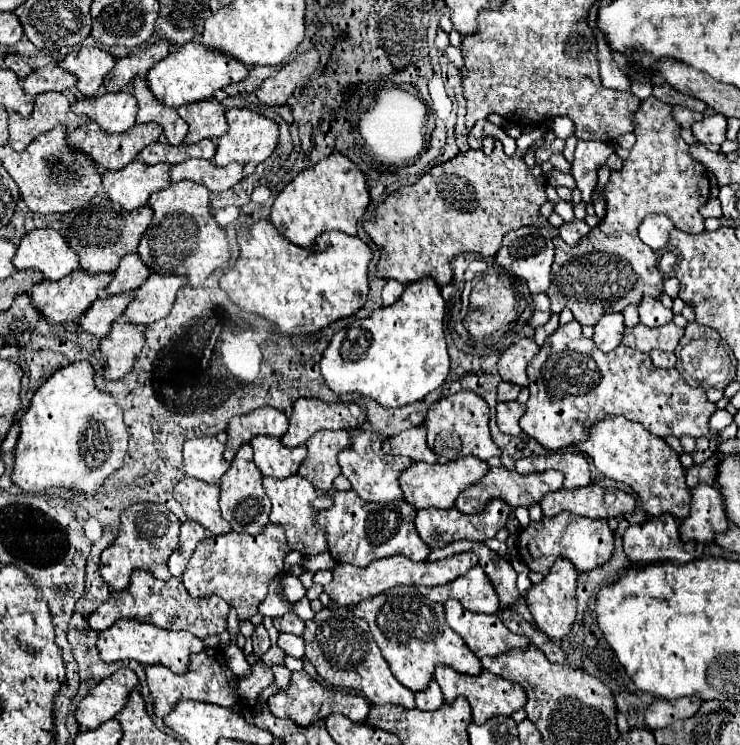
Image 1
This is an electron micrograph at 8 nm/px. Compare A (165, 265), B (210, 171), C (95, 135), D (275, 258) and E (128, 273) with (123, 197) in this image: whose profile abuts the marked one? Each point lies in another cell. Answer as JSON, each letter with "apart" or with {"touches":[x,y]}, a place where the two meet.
{"A":{"touches":[157,190]},"B":{"touches":[169,174]},"C":{"touches":[121,168]},"D":"apart","E":"apart"}

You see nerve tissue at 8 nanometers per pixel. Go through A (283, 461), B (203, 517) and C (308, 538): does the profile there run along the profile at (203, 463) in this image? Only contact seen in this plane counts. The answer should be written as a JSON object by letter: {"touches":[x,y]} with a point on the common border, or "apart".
{"A":"apart","B":{"touches":[203,480]},"C":"apart"}

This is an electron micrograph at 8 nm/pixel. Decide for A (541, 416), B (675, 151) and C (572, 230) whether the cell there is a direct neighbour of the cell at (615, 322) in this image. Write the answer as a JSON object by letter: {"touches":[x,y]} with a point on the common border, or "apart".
{"A":{"touches":[601,349]},"B":{"touches":[606,314]},"C":"apart"}

